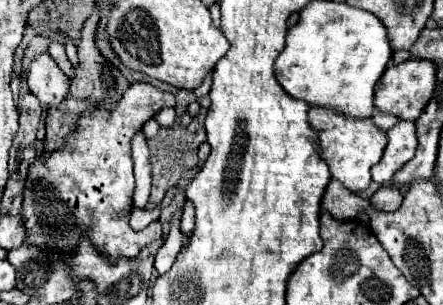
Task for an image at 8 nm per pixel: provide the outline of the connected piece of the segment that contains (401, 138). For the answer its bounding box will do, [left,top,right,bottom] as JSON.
[372,122,418,184]

